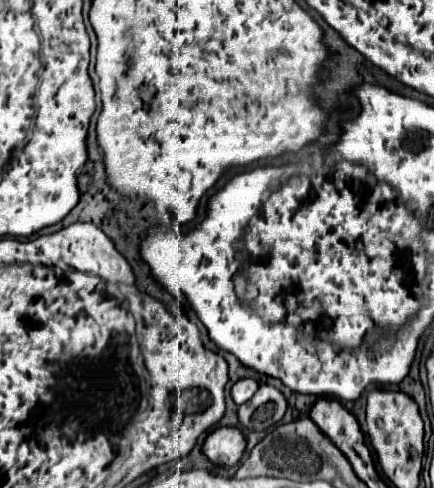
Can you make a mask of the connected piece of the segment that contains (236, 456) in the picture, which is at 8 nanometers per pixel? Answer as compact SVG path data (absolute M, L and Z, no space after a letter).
M220 427L204 441L204 455L214 465L232 467L240 461L246 447L244 435L236 427Z

